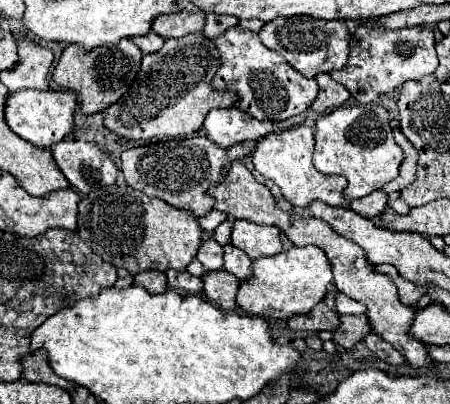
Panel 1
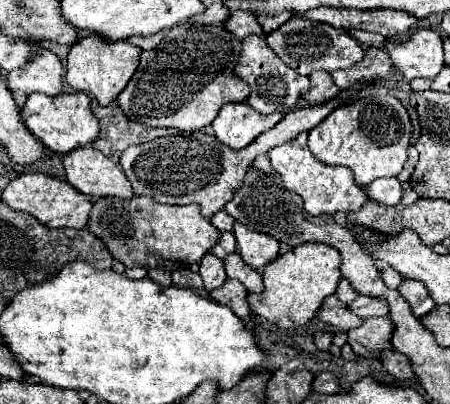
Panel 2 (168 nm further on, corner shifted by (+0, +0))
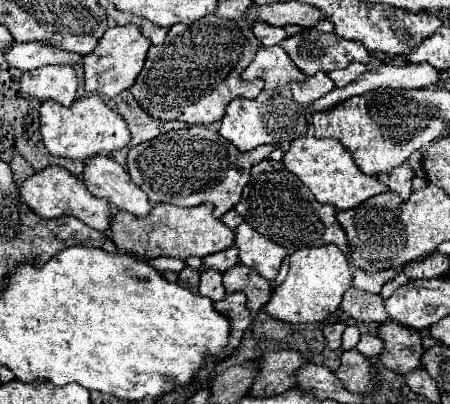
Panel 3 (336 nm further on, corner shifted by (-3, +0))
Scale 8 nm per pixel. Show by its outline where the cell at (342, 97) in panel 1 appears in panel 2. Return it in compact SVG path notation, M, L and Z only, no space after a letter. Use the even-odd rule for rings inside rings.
M314 71L310 75L310 91L306 91L302 97L310 105L324 105L340 95L340 89L334 85L332 75L328 71Z

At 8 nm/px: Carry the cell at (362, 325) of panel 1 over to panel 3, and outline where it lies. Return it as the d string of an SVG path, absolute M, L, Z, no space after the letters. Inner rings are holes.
M383 323L377 333L385 341L385 349L379 357L383 367L399 375L407 375L409 371L421 367L421 355L425 349L417 331L395 323Z

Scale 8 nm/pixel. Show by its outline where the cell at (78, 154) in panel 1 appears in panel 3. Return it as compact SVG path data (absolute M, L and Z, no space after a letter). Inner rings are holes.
M95 155L85 161L83 181L95 197L103 197L115 211L127 211L145 217L151 211L147 195L131 181L129 173L107 155Z

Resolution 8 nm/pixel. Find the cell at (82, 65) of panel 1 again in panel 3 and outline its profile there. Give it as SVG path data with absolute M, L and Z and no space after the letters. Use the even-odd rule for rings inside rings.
M135 25L109 27L107 33L99 39L95 51L83 57L85 89L89 93L103 95L103 97L117 97L121 91L131 89L139 71L143 69L149 47L151 47L151 43L143 33L139 33L139 27L135 27Z

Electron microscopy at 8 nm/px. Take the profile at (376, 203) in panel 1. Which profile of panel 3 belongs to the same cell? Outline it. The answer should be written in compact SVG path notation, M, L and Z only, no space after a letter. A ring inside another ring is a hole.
M407 163L397 165L393 171L389 173L379 173L377 179L383 181L391 191L399 193L401 199L407 199L411 195L411 181L413 181L415 173L411 171L411 167Z

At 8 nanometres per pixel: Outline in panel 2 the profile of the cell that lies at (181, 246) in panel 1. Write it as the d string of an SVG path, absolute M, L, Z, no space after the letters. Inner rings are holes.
M134 195L132 199L96 199L90 211L88 231L92 231L92 235L104 241L114 259L118 259L124 267L160 267L166 271L198 263L220 237L218 229L212 227L210 219L200 215L198 205L160 205L150 197L138 195Z

